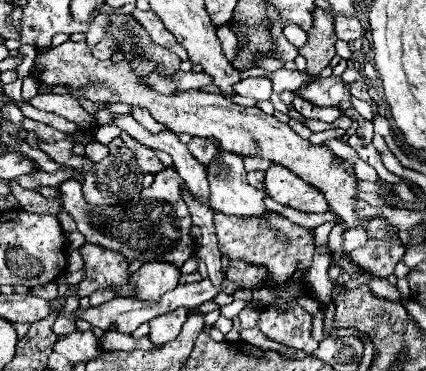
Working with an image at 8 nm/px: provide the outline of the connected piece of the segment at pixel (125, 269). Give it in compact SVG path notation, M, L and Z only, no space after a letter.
M85 243L79 251L87 265L87 277L77 285L79 297L89 297L93 291L107 287L119 287L119 297L135 295L135 287L131 285L129 263L121 253L91 243Z

